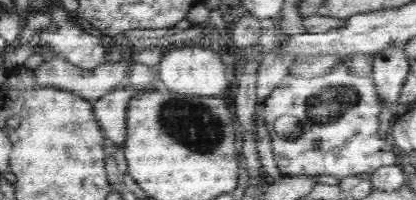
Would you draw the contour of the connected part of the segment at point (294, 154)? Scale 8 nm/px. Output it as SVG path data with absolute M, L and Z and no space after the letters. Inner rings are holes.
M343 63L335 65L327 74L315 78L315 79L294 79L290 77L289 73L283 78L283 81L270 93L270 96L264 101L263 113L261 116L265 118L265 124L267 124L267 132L271 136L271 145L273 146L273 156L275 156L275 163L277 163L277 168L280 170L282 177L285 176L297 176L297 175L307 175L307 176L333 176L339 179L348 177L349 175L360 175L363 173L373 174L381 166L390 166L393 164L399 164L399 152L393 144L392 140L383 140L379 136L379 113L381 113L381 98L377 96L375 91L375 84L373 78L366 78L353 73L347 66ZM281 115L294 115L299 119L303 125L303 133L297 139L281 139L273 130L273 123Z

